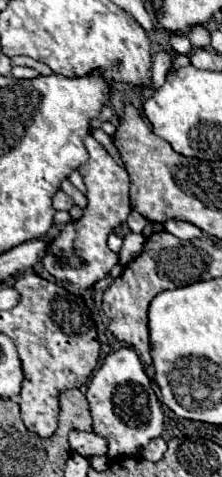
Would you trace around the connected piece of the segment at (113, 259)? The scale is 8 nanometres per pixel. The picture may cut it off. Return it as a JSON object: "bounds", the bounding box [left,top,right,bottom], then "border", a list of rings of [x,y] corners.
{"bounds":[43,135,131,289],"border":[[[91,135],[85,137],[85,149],[89,153],[89,161],[79,167],[79,173],[87,185],[87,209],[79,221],[65,225],[59,235],[49,243],[47,253],[43,257],[43,267],[61,281],[71,281],[81,289],[89,289],[97,281],[109,275],[109,271],[119,263],[119,255],[107,247],[107,235],[127,219],[131,213],[129,201],[129,175],[121,169],[113,157],[97,143]]]}

